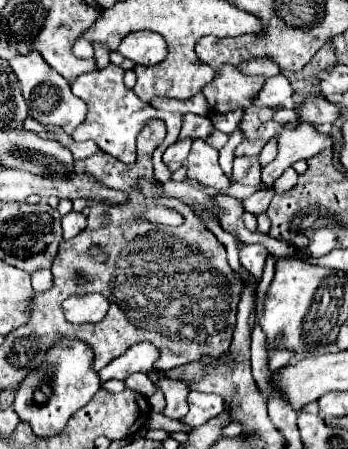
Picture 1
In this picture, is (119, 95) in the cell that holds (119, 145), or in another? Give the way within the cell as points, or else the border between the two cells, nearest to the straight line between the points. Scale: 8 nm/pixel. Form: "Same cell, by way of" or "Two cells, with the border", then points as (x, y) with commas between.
Same cell, by way of (116, 129)

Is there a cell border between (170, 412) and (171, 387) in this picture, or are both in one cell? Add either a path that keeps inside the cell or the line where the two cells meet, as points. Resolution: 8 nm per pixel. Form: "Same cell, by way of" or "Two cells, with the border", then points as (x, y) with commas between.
Same cell, by way of (172, 400)

